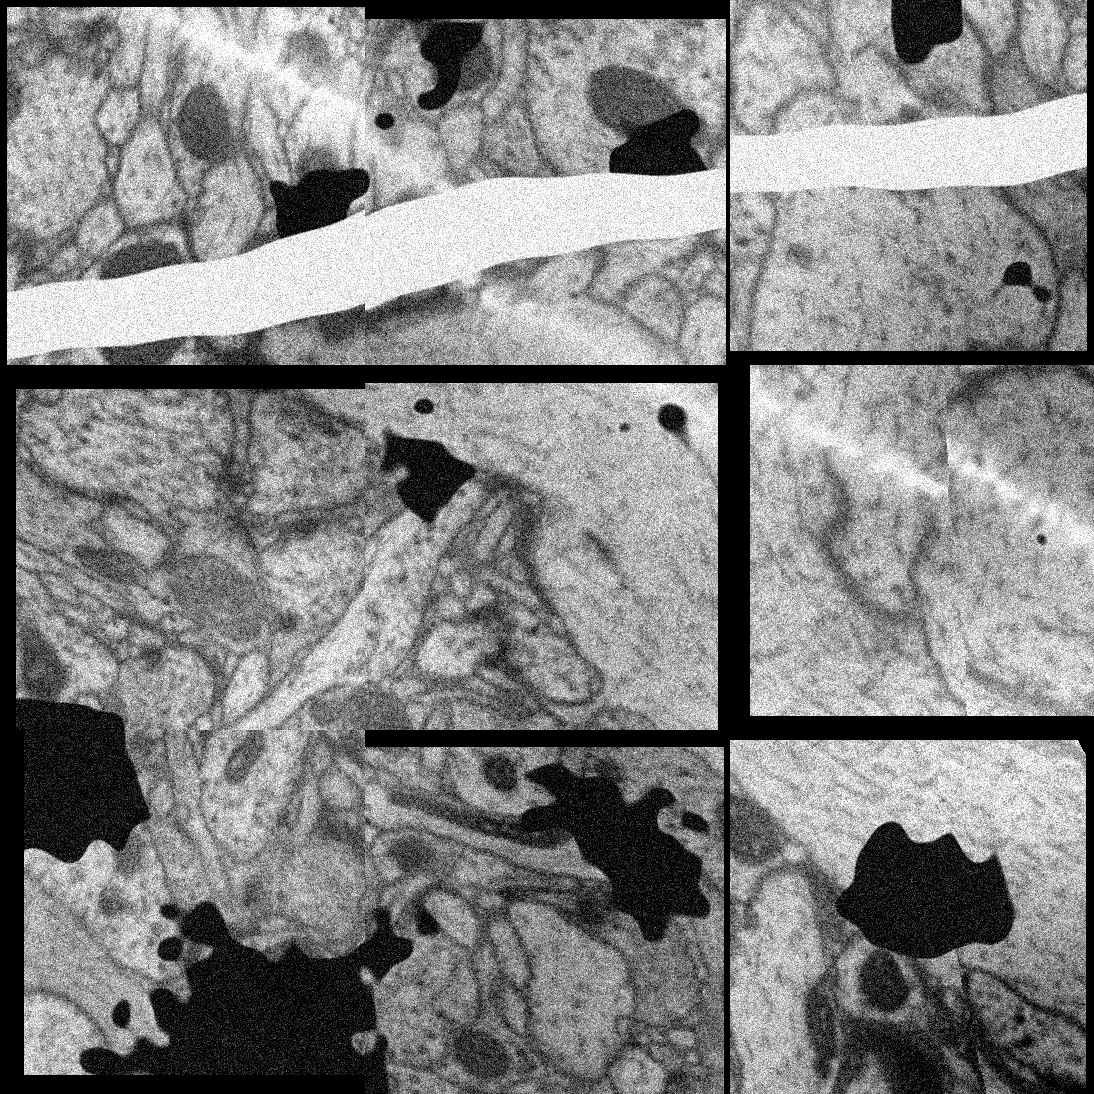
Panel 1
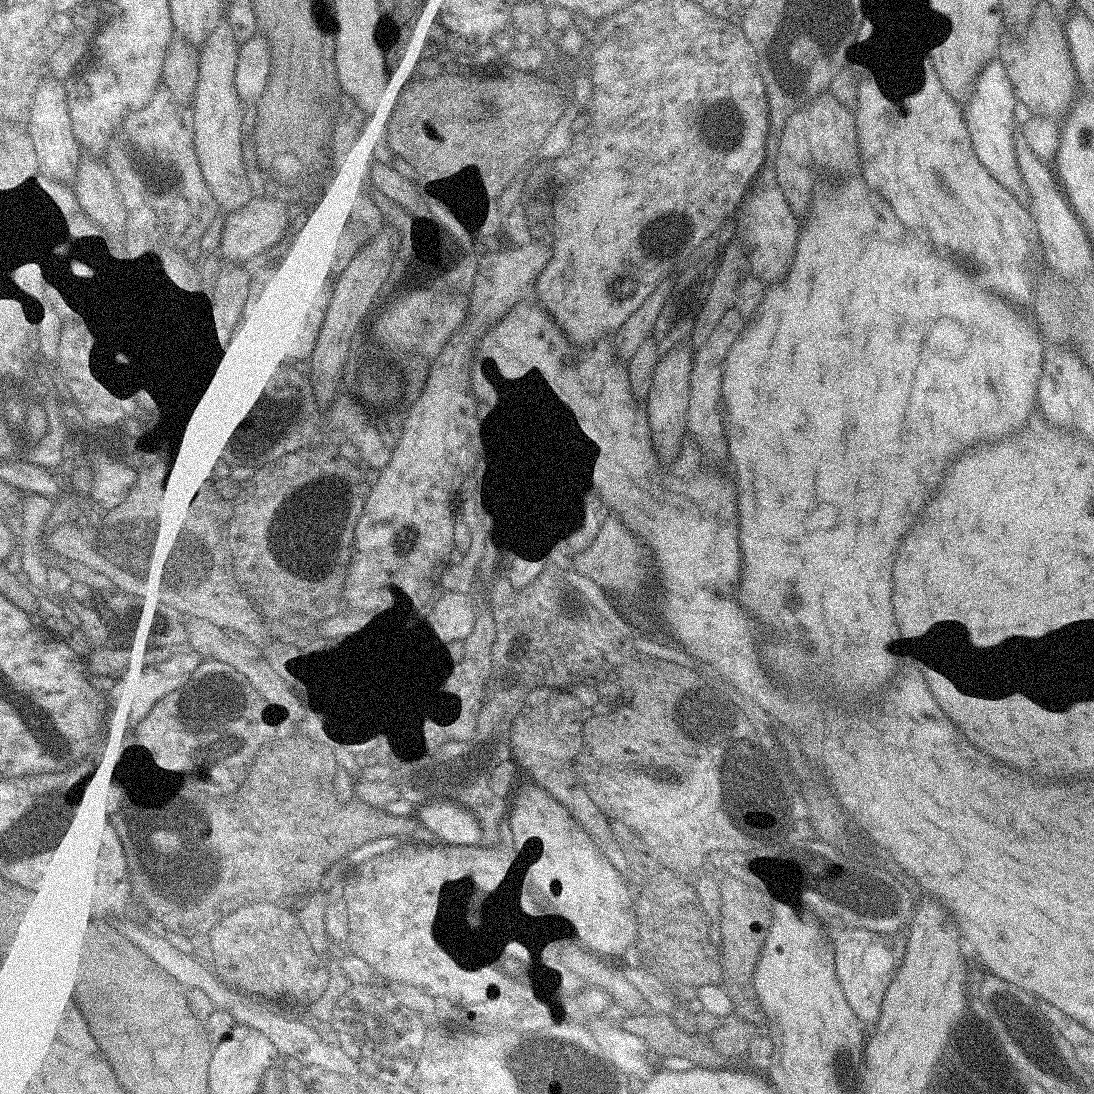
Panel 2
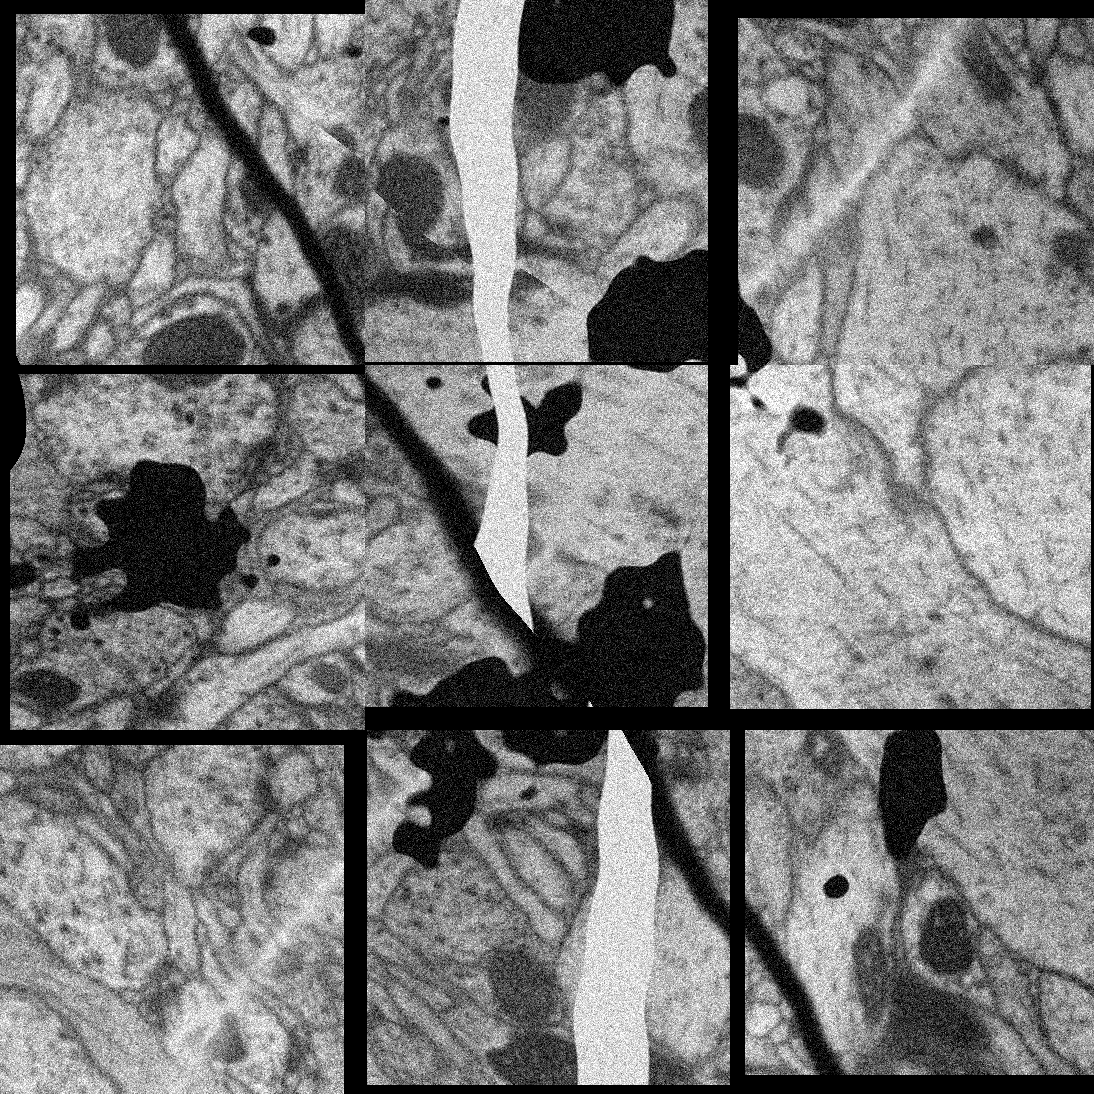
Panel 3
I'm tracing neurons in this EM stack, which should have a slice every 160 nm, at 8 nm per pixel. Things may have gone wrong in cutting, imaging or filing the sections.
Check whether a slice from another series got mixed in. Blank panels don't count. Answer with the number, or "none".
none

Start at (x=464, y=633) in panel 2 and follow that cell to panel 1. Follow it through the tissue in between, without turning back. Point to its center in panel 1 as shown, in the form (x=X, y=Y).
(x=508, y=636)

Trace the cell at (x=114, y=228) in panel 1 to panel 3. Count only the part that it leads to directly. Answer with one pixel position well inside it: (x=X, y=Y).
(x=153, y=280)

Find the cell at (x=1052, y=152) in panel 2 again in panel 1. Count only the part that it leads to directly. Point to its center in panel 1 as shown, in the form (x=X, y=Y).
(x=1079, y=64)

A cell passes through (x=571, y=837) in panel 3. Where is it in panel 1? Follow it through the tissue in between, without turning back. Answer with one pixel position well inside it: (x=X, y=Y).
(x=508, y=954)

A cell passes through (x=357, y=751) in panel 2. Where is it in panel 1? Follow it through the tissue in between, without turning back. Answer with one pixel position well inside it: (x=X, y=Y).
(x=675, y=812)

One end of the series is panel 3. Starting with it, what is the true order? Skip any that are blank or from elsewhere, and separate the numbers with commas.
3, 1, 2

